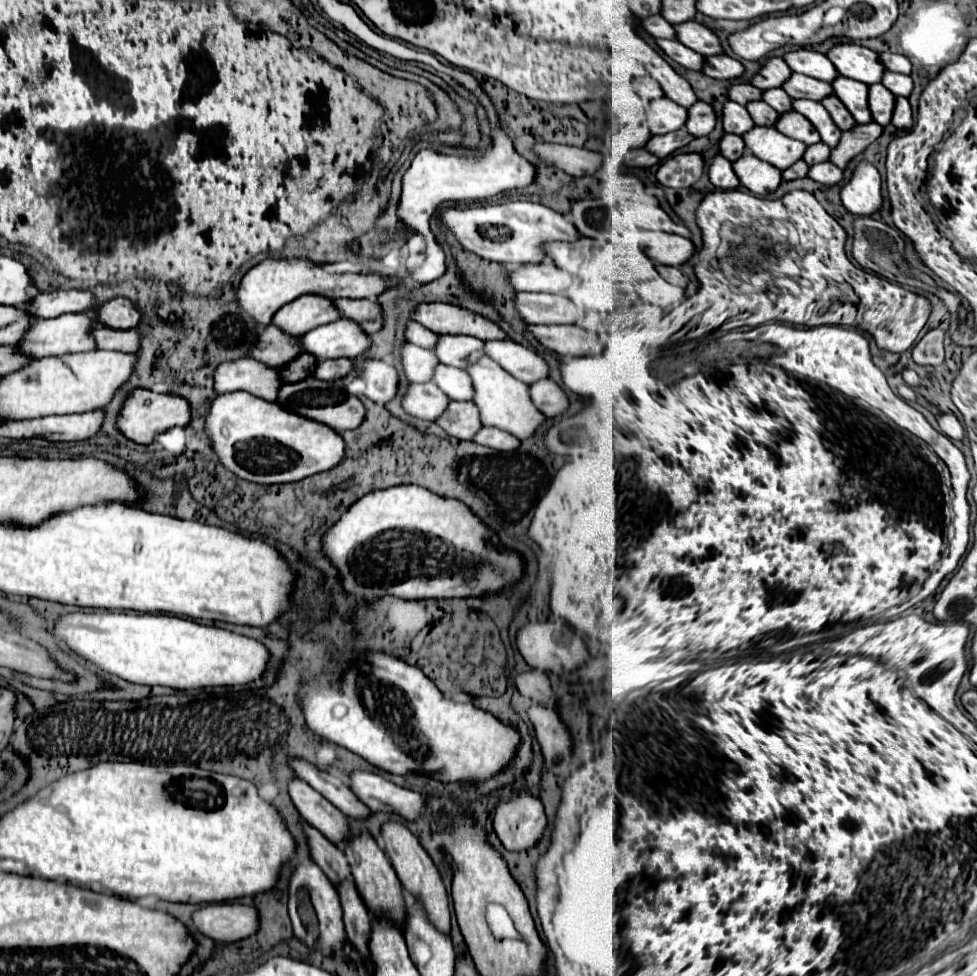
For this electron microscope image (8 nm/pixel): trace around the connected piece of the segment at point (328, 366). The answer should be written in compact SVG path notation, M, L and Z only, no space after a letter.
M326 359L326 361L320 361L314 377L324 381L334 381L334 379L346 377L352 369L354 369L352 359Z

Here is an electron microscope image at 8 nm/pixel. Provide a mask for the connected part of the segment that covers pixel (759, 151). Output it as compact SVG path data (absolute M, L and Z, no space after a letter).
M754 127L742 137L746 141L746 151L778 169L788 169L790 165L800 161L804 157L804 151L808 149L806 143L790 139L774 127Z

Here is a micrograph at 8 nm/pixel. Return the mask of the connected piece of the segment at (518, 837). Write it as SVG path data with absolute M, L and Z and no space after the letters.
M516 797L496 809L494 831L508 851L528 851L534 847L548 825L544 805L534 797Z

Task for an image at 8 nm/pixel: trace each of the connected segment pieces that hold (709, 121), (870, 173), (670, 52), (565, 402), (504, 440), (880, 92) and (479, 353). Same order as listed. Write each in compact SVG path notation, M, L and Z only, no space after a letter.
M698 101L698 105L690 107L690 121L686 123L686 129L690 133L694 133L696 137L702 137L702 135L712 133L714 127L718 125L718 121L720 121L720 117L714 111L714 107L710 103Z
M860 161L852 179L842 187L842 203L854 215L872 215L882 209L882 177L878 169L866 161Z
M658 39L658 47L666 53L666 57L670 57L672 61L680 63L686 69L696 69L700 71L706 65L706 57L692 51L690 47L682 45L680 41L670 41L670 39Z
M542 379L542 381L532 383L530 385L530 391L532 391L534 403L538 403L538 409L542 409L542 413L546 413L548 417L562 415L570 407L568 395L552 379Z
M482 427L472 441L484 447L492 447L496 451L516 451L520 447L520 439L496 427Z
M880 83L878 85L870 85L868 103L870 103L870 111L872 111L874 119L880 125L890 125L892 113L894 113L894 105L896 105L896 95L892 91L888 91Z
M440 335L440 341L434 349L442 363L454 367L468 367L484 357L484 341L468 335Z

